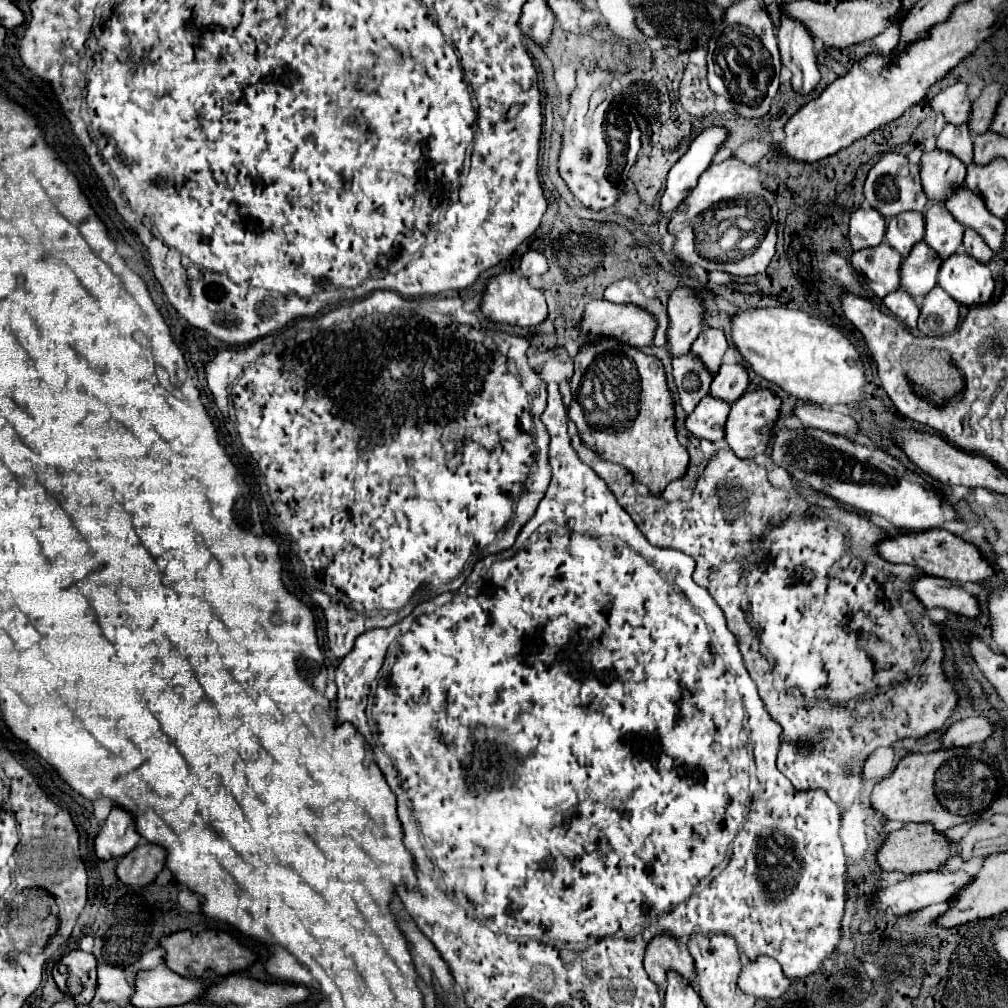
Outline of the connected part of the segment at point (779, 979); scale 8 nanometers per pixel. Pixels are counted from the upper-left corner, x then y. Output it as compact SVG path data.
M758 956L756 960L748 960L738 978L740 990L746 994L754 994L764 1000L778 1000L788 990L790 980L784 976L780 964L768 956Z

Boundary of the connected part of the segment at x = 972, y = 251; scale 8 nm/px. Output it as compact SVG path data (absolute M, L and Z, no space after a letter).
M968 228L966 232L964 232L964 248L966 248L966 252L972 256L972 258L976 258L976 260L980 260L980 262L988 262L990 258L992 258L992 250L990 250L990 246L982 240L982 236L976 232L976 230L972 230L972 228Z

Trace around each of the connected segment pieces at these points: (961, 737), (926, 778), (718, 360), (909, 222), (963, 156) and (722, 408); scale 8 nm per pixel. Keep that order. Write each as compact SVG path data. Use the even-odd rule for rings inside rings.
M970 716L966 720L956 722L950 726L944 736L944 748L954 748L954 746L970 746L970 744L984 744L992 734L996 726L992 720L984 716Z
M936 750L936 752L928 752L928 754L908 754L904 756L896 770L884 778L882 782L878 782L872 790L872 806L882 812L888 820L902 820L902 822L930 822L936 826L936 830L944 832L956 824L966 822L968 818L944 812L944 808L940 806L940 802L934 796L934 774L938 770L938 766L952 758L954 750Z
M706 326L692 344L692 352L696 356L700 356L704 360L704 364L708 366L708 370L714 374L718 372L718 368L722 364L722 356L726 352L726 348L728 348L728 340L726 340L724 332L710 328L710 326Z
M902 212L888 220L886 242L898 250L902 256L908 256L912 246L924 238L924 216L922 212Z
M948 124L940 134L938 134L938 142L936 148L944 148L948 152L952 152L954 156L960 156L960 160L964 160L964 164L970 164L974 158L974 144L972 144L972 130L968 128L968 124Z
M704 396L686 420L686 428L696 438L718 442L724 438L724 424L730 414L730 404L714 396Z

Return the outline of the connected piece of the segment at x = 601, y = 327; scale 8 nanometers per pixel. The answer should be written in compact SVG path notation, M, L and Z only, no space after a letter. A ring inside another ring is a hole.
M594 300L586 306L584 316L582 316L582 334L584 334L584 344L588 342L596 342L598 336L618 336L618 340L624 338L626 344L634 344L636 348L648 348L654 340L654 332L656 332L656 318L654 314L650 314L646 308L638 306L638 304L612 304L606 300Z

